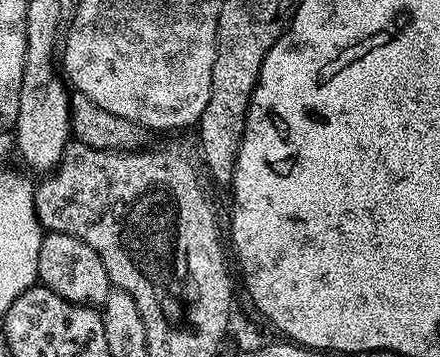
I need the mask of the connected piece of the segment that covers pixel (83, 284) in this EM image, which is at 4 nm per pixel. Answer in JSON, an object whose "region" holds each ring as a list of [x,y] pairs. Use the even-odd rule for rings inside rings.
{"region":[[[52,231],[43,234],[38,277],[41,286],[52,289],[52,293],[60,293],[64,301],[72,301],[85,307],[101,308],[112,290],[108,269],[104,269],[100,253],[96,253],[96,249],[92,249],[92,245],[88,245],[83,239],[68,233]]]}

